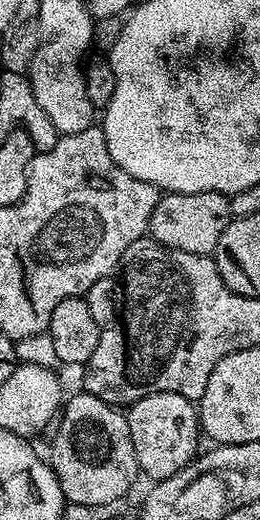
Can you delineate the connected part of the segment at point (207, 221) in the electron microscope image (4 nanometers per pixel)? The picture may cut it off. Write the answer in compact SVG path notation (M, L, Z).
M164 193L161 194L158 205L154 205L154 213L150 213L150 221L148 222L148 235L153 243L160 243L163 247L170 249L178 249L186 253L198 253L199 255L212 255L218 245L218 237L222 237L222 229L226 229L226 225L234 218L230 205L228 204L229 196L222 193Z

